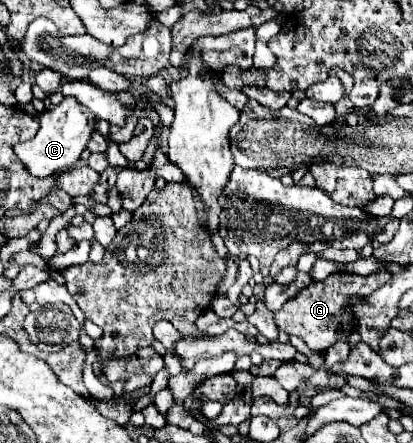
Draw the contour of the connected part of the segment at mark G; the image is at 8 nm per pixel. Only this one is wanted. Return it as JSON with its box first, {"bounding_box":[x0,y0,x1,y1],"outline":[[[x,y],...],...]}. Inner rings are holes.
{"bounding_box":[275,269,391,351],"outline":[[[345,269],[331,273],[325,281],[321,283],[311,283],[303,291],[299,291],[295,297],[291,297],[277,313],[275,313],[275,323],[279,331],[291,333],[301,337],[311,351],[325,351],[327,347],[335,345],[339,341],[339,333],[343,331],[345,337],[351,337],[355,331],[355,315],[353,315],[353,305],[351,297],[359,295],[365,297],[371,291],[379,289],[383,283],[391,279],[391,273],[371,273],[371,275],[357,275],[349,273]]]}

